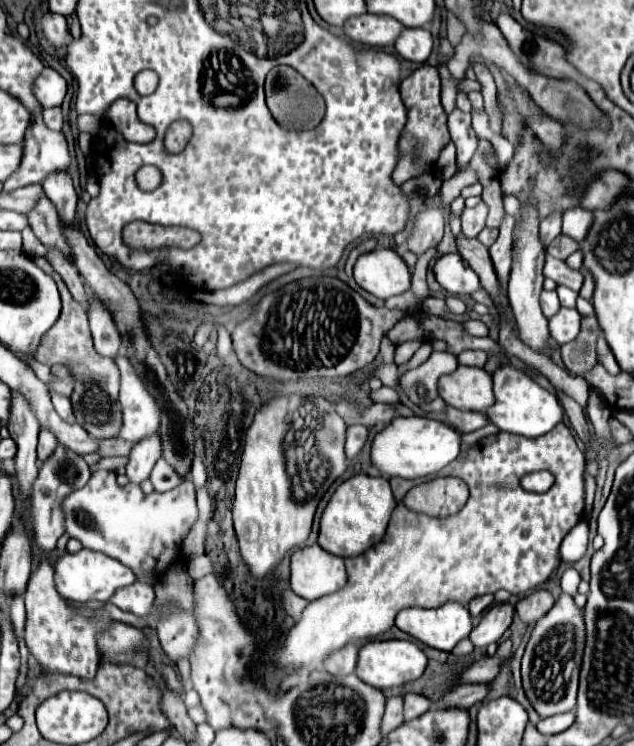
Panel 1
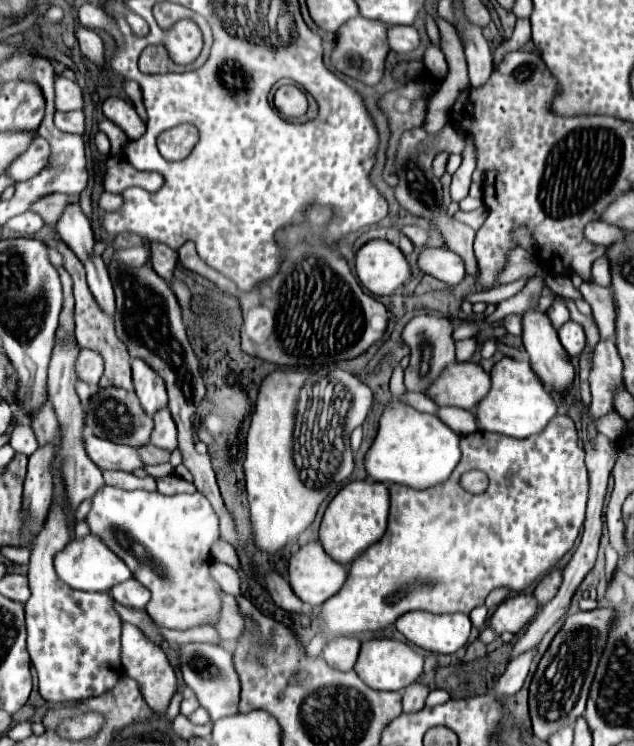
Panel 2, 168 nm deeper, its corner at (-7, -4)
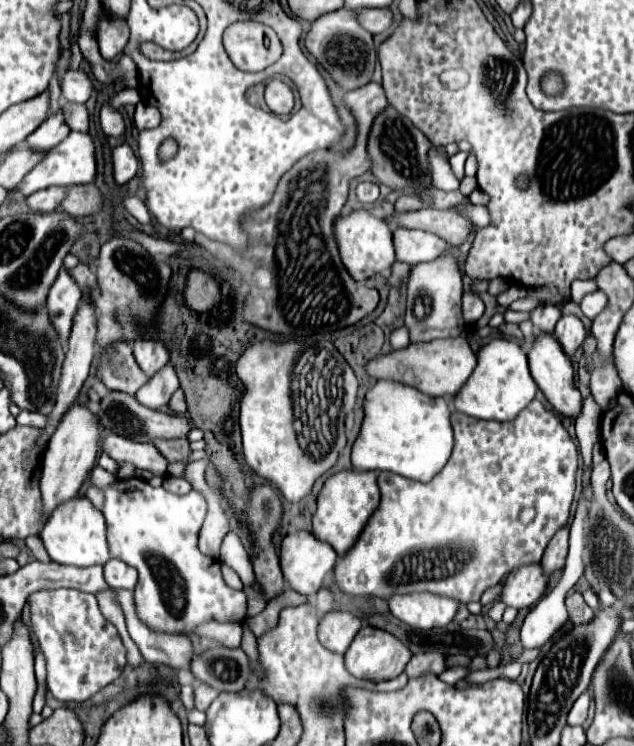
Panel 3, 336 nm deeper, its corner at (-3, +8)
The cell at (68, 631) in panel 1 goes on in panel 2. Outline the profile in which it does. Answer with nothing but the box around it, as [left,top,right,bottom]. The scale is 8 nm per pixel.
[25,508,121,704]

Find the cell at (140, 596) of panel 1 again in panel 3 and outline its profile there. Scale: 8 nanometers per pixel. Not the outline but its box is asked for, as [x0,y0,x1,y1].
[103,560,137,590]

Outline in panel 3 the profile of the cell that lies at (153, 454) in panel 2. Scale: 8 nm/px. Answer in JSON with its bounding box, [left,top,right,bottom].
[153,440,191,462]

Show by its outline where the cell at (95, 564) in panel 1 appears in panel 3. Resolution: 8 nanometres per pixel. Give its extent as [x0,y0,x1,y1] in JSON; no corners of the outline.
[41,494,111,566]

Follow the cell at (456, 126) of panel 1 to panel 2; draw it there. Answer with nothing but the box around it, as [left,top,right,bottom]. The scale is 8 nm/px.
[451,144,475,202]

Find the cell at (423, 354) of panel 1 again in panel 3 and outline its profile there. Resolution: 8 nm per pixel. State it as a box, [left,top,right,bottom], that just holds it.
[463,292,483,324]

